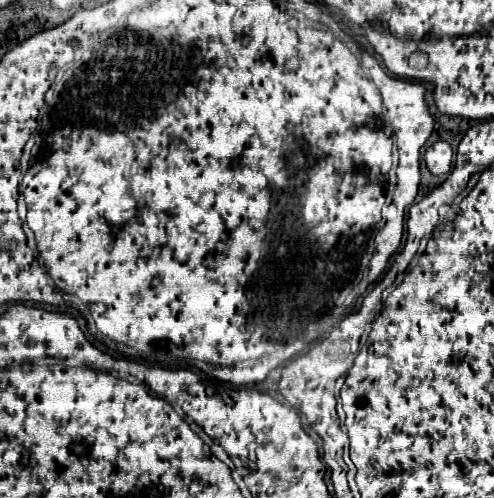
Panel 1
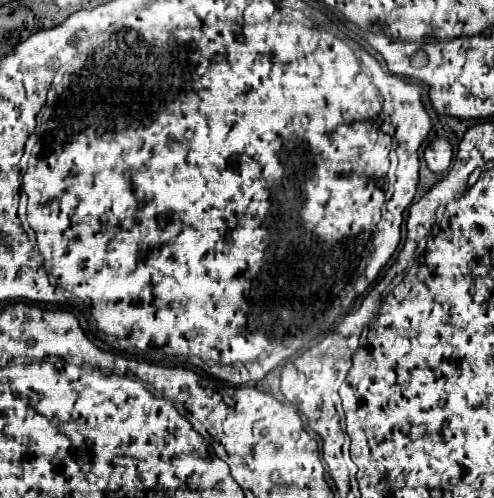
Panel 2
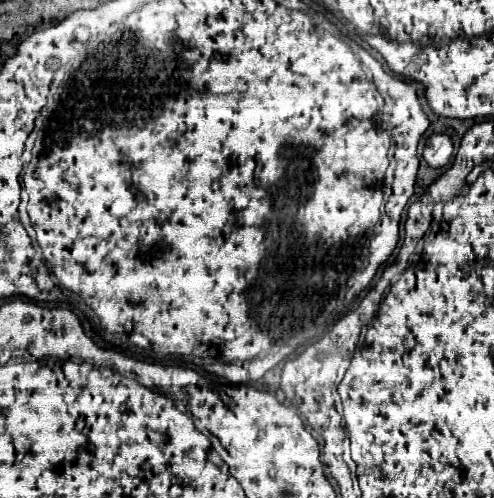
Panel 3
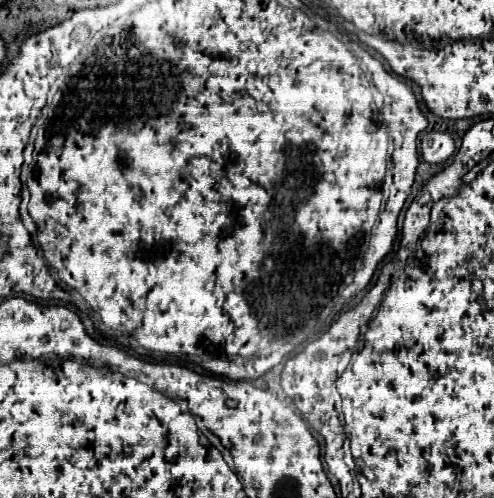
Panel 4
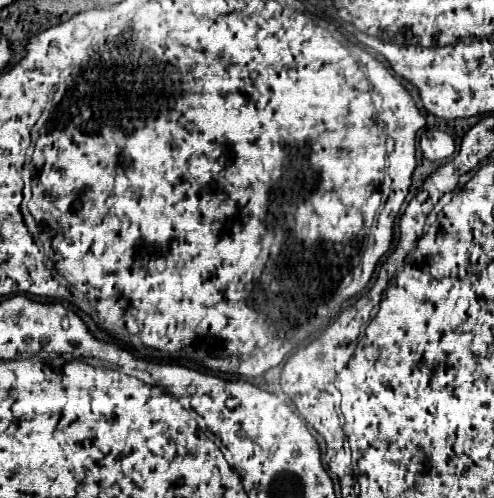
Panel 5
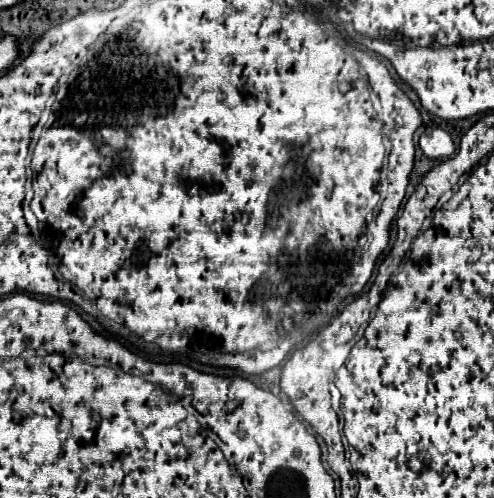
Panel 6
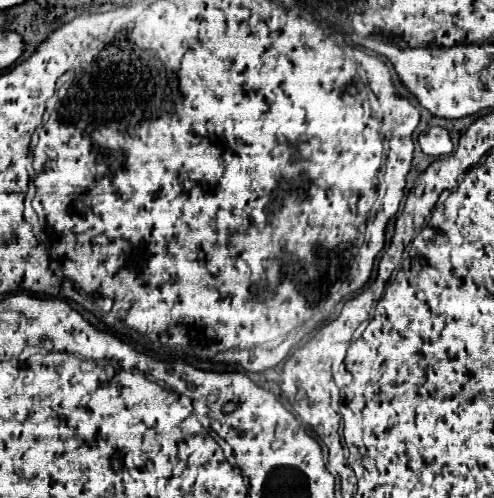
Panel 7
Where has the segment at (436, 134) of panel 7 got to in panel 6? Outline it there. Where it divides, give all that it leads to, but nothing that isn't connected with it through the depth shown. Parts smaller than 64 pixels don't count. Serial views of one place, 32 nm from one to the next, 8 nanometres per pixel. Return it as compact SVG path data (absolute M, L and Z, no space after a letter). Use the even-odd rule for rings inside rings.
M430 128L420 136L420 148L424 156L432 160L444 160L454 154L454 142L448 132L440 128Z

